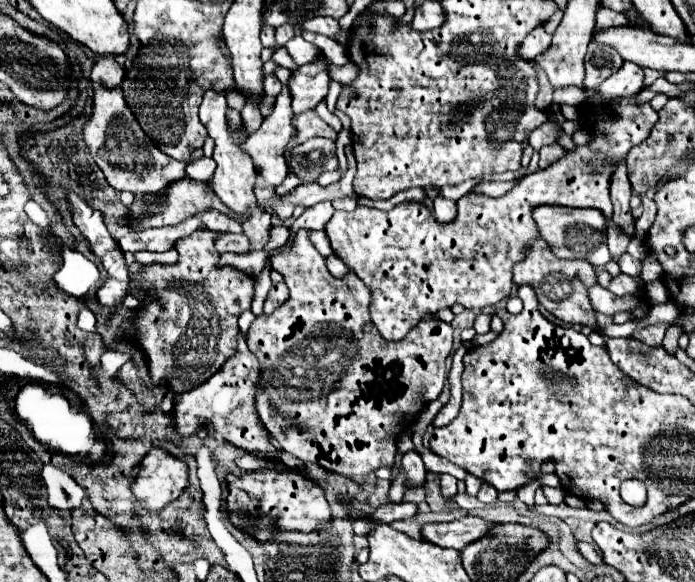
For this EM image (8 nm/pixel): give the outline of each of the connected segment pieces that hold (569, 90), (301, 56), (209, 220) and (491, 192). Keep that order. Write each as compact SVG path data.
M574 86L555 89L551 105L554 103L567 103L576 106L578 102L585 100L585 94L585 88L577 88Z
M296 24L296 26L294 26L294 32L296 32L296 36L286 44L286 48L288 48L290 56L294 58L294 62L296 62L298 66L302 66L302 64L306 64L306 62L318 60L318 58L322 56L322 50L302 38L302 24Z
M208 212L208 214L202 214L200 220L204 222L204 226L208 230L214 230L214 232L242 232L242 226L232 220L230 216L222 216L222 212Z
M507 181L507 182L485 182L475 186L472 191L477 194L485 194L491 197L500 197L506 194L506 192L510 191L515 185L515 181Z

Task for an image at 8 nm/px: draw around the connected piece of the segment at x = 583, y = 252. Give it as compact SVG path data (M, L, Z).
M540 206L534 210L534 220L540 228L540 236L550 244L558 258L588 260L590 262L590 236L598 234L606 238L606 216L596 208L566 208L566 206Z

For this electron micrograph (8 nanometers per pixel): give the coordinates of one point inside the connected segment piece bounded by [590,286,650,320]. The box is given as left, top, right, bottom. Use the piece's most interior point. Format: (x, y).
(603, 302)

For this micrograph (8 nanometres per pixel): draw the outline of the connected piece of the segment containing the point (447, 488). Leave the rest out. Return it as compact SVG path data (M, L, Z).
M450 474L440 475L441 493L444 496L454 496L454 494L457 494L457 482L457 479L454 476L450 476Z

